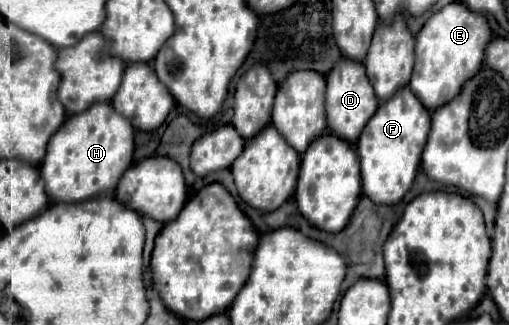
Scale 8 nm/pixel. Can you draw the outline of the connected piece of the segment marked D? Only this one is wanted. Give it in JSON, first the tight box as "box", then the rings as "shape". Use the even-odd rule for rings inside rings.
{"box":[326,58,378,142],"shape":[[[342,58],[330,74],[326,74],[328,90],[326,90],[326,114],[328,114],[328,132],[336,134],[338,138],[344,138],[346,142],[356,142],[360,138],[364,126],[376,114],[378,110],[378,98],[372,90],[372,84],[368,82],[364,64],[352,62],[348,58]]]}

